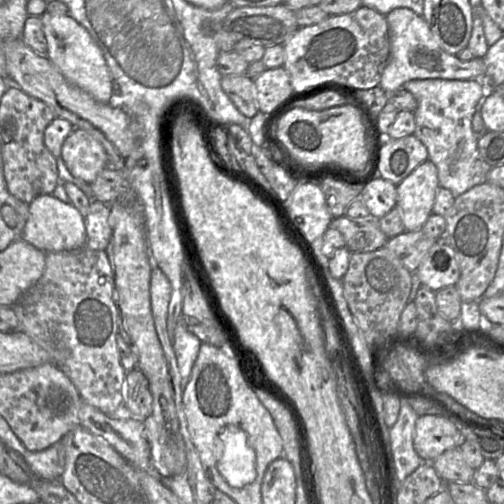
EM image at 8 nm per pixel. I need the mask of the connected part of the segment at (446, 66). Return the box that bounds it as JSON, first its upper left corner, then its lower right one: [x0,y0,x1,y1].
[379,7,485,92]

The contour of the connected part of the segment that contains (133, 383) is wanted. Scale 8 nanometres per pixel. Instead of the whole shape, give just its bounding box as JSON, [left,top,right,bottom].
[123,367,152,419]

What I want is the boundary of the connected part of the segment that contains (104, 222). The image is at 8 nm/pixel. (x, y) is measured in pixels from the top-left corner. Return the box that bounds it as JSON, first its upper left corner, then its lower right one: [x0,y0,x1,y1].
[84,200,112,250]

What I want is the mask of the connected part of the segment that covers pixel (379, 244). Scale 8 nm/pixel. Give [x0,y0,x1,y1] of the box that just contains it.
[330,215,388,252]

